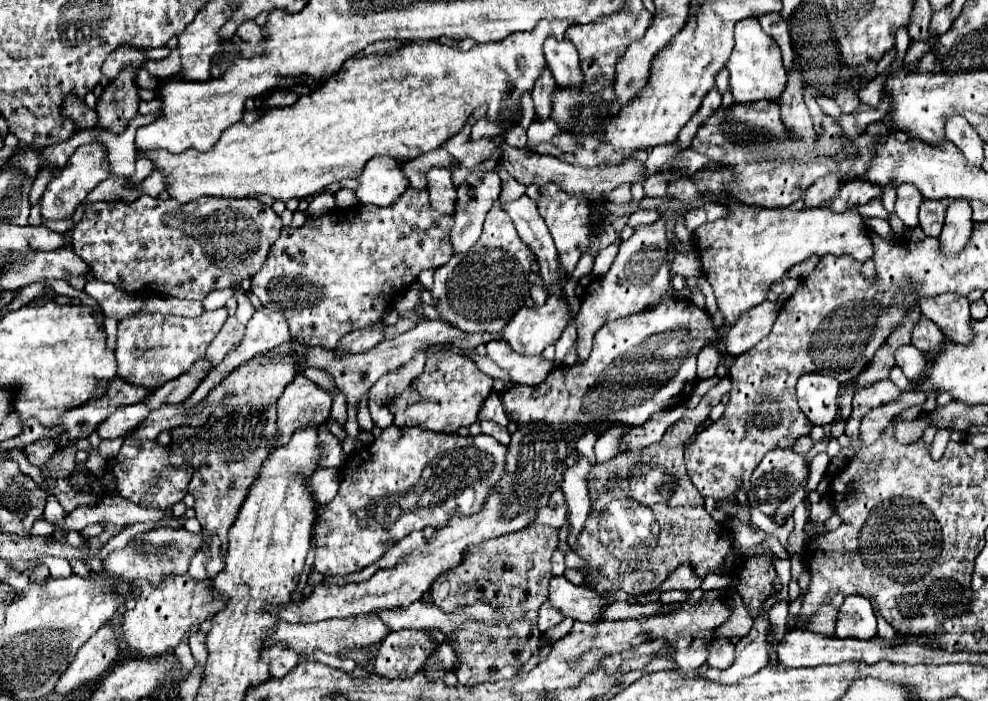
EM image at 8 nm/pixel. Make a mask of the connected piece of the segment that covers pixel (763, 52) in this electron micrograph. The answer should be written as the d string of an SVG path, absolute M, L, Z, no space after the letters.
M745 18L735 24L735 48L725 68L729 70L729 86L737 104L755 100L777 100L787 84L787 72L781 62L781 50L777 42L763 32L757 18Z

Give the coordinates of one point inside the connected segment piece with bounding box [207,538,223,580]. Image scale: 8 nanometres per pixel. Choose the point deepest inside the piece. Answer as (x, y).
(214, 565)

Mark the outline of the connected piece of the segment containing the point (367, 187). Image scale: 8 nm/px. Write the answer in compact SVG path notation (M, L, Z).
M369 160L365 170L357 176L355 196L361 204L387 206L409 186L399 170L401 160Z

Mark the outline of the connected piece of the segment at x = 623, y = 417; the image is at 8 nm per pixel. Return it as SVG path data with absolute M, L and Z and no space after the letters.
M667 300L639 312L635 316L625 316L615 322L607 322L593 338L593 352L589 360L573 366L557 366L539 386L521 386L515 384L501 394L503 408L507 416L523 426L533 422L547 422L553 426L575 422L575 424L631 424L639 426L655 412L665 408L675 408L687 402L693 394L697 376L695 376L695 360L697 352L707 344L717 344L721 332L713 330L711 316L699 310L691 300Z

